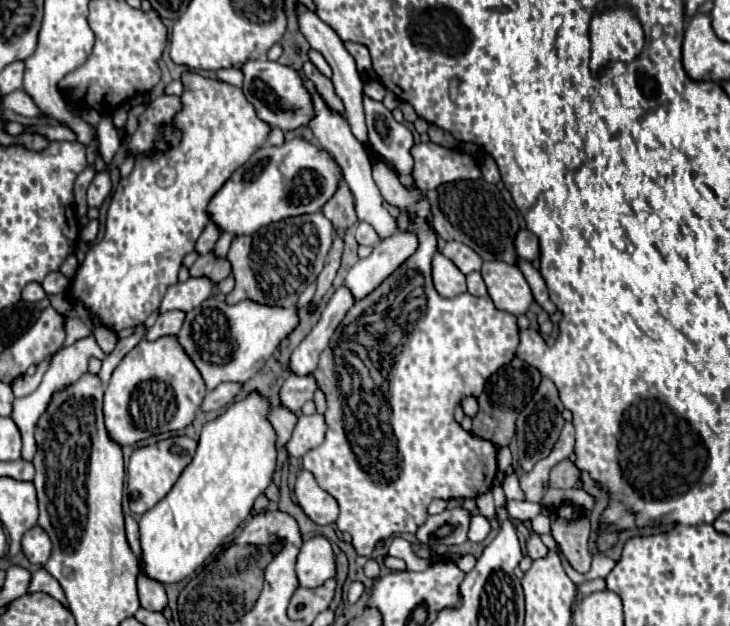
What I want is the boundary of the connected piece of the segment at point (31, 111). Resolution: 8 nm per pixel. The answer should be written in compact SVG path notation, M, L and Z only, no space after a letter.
M15 90L13 94L7 94L7 96L3 98L3 104L1 104L1 106L3 106L3 108L9 108L9 110L13 110L13 112L17 112L17 114L23 114L23 116L27 116L27 118L41 116L41 110L35 106L33 98L31 98L27 92L23 92L23 90Z

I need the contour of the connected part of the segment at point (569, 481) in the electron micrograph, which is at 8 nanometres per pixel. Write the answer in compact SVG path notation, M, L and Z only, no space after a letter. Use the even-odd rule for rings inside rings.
M561 460L551 468L549 484L551 486L581 486L579 468L571 460Z

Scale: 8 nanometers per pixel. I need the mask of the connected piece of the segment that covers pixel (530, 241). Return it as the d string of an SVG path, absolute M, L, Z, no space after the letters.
M519 230L515 238L515 248L517 248L517 254L527 262L533 262L535 258L539 258L539 240L529 230Z

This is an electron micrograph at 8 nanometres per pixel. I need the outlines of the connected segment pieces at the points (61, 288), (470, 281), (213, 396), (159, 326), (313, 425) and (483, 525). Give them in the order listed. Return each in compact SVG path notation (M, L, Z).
M51 272L51 274L47 274L47 278L43 280L41 286L47 294L63 294L69 286L69 280L61 272Z
M471 272L471 274L467 274L467 290L469 290L469 294L473 294L473 296L487 296L485 282L483 282L483 278L481 278L481 272Z
M223 382L223 384L219 384L213 392L207 392L201 410L211 412L211 410L219 410L219 408L231 404L233 398L241 392L241 388L243 388L243 384L239 384L239 382Z
M171 310L171 312L161 314L157 318L155 326L147 332L147 340L157 340L161 336L175 336L181 330L183 318L185 318L185 314L179 310Z
M311 414L311 416L299 416L297 426L293 430L293 438L287 442L287 452L291 456L301 458L305 452L317 448L327 432L325 418L321 414Z
M475 514L475 516L471 518L469 540L471 540L471 542L481 542L481 540L485 540L485 538L487 538L487 534L489 534L489 532L491 532L491 526L489 526L489 522L487 522L483 516Z

